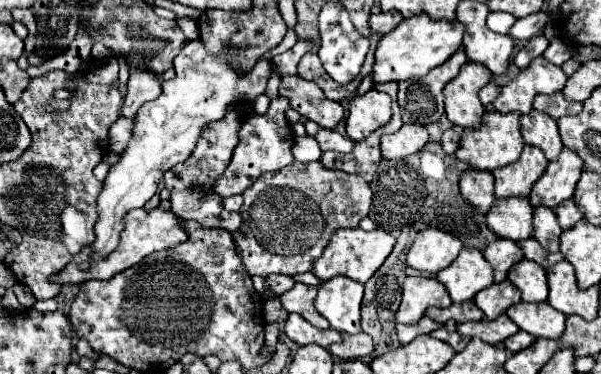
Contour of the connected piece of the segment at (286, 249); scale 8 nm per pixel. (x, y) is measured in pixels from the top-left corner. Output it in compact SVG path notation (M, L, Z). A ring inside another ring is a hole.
M295 161L275 173L263 173L255 185L245 189L241 207L243 223L233 233L233 241L241 249L245 273L249 277L267 277L271 273L297 275L311 271L337 229L355 229L369 215L371 197L373 191L363 177L327 169L319 161ZM279 229L287 229L285 237L275 239Z

